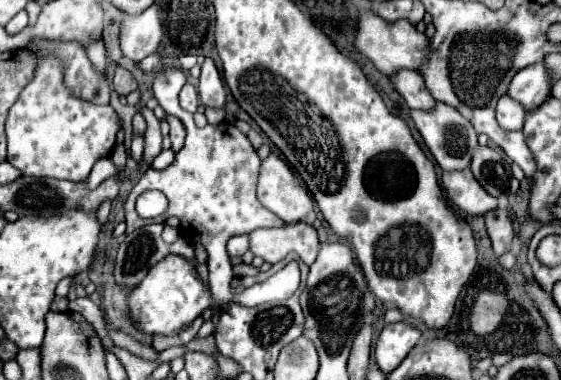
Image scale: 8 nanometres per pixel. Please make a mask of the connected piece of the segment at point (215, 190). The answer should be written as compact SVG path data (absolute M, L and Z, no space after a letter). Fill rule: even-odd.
M164 67L156 73L152 91L158 99L160 107L168 115L180 117L180 121L186 127L186 143L176 153L176 159L170 167L156 171L148 169L142 179L134 185L126 199L126 233L136 231L138 227L144 227L148 223L162 223L168 217L180 219L180 229L184 229L184 237L194 239L196 243L202 243L208 251L208 271L210 271L210 289L218 305L224 305L224 301L232 301L234 295L230 293L230 281L233 270L230 256L227 252L227 243L234 235L244 235L260 227L280 227L284 225L280 217L276 217L272 211L268 211L256 197L256 181L258 181L258 169L260 169L260 157L256 149L250 145L248 137L240 133L240 129L232 123L220 123L220 125L206 125L198 129L194 125L192 113L184 111L178 105L178 93L182 85L188 81L188 75L182 69ZM148 189L158 189L168 197L168 209L156 217L156 219L142 219L136 215L136 197L142 195Z

